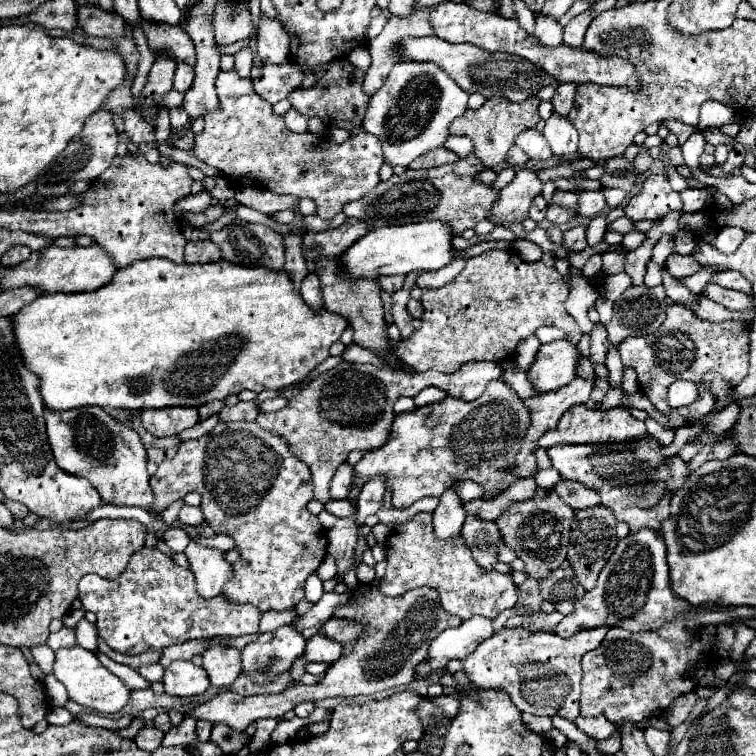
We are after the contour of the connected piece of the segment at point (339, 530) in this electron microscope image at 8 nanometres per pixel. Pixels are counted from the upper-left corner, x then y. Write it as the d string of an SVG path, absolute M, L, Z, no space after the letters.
M355 516L353 518L341 518L341 520L337 520L337 524L329 530L329 548L327 548L327 552L337 562L337 574L335 574L335 578L339 582L343 582L343 576L347 574L349 566L353 564L357 540L359 540L359 532L357 532Z

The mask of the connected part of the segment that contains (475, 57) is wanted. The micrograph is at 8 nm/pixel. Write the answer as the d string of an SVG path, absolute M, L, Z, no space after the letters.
M425 36L425 38L407 38L403 40L403 54L401 58L409 60L431 60L437 62L445 72L469 94L479 92L485 98L501 96L511 102L523 102L529 96L535 96L545 86L557 86L553 76L547 72L541 72L537 64L515 56L507 52L487 52L483 48L477 48L475 44L449 44L437 36Z

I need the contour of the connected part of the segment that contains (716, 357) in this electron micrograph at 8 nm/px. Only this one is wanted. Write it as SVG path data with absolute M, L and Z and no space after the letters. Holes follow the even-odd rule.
M673 304L667 308L667 318L661 324L661 328L655 334L649 336L637 336L623 340L619 344L619 354L625 366L631 366L637 372L639 388L643 396L651 400L655 410L669 418L669 422L663 426L667 430L677 430L681 426L687 426L705 414L711 412L715 404L715 396L707 390L703 384L703 374L707 372L721 372L723 380L729 386L737 386L749 370L749 322L719 322L711 324L705 320L699 320L693 312L687 308ZM675 380L691 380L699 388L699 398L683 408L671 408L667 404L667 388Z

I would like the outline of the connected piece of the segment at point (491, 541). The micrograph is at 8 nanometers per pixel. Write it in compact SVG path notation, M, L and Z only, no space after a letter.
M467 516L461 536L465 544L469 546L473 560L485 568L485 570L495 570L499 546L501 546L501 532L495 526L495 522L485 522L475 516Z

